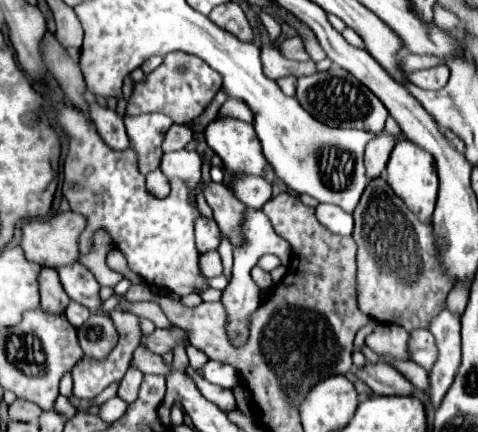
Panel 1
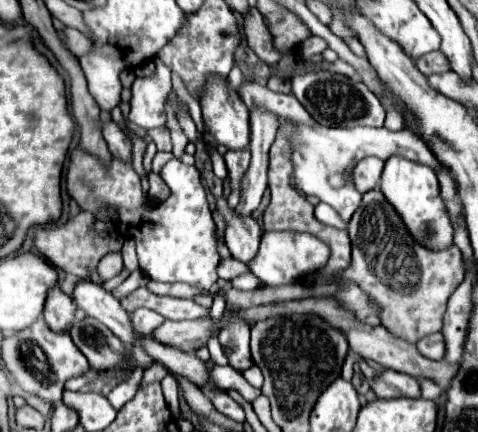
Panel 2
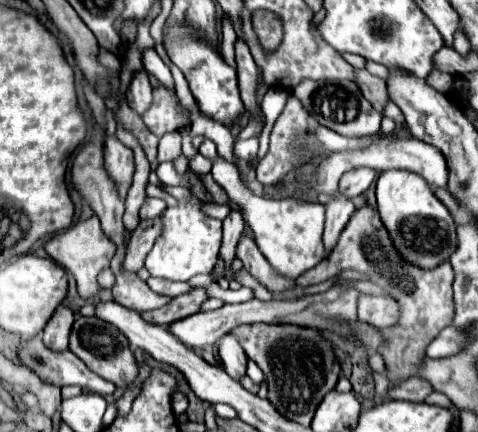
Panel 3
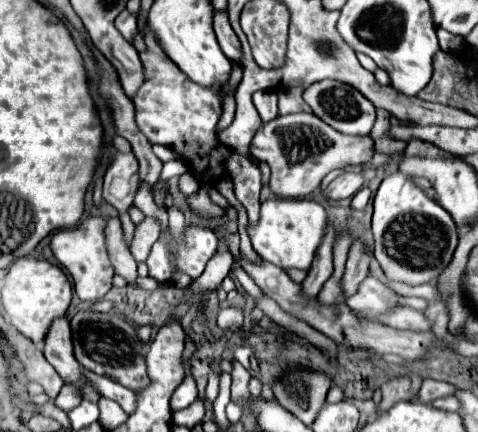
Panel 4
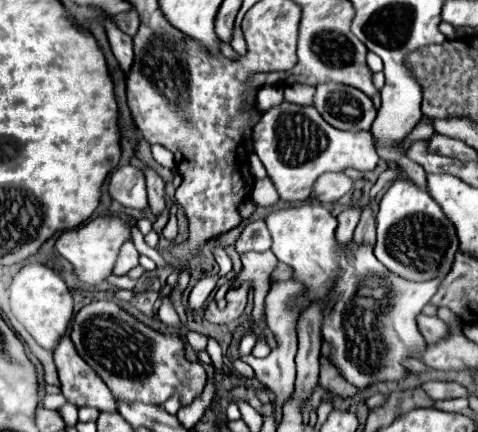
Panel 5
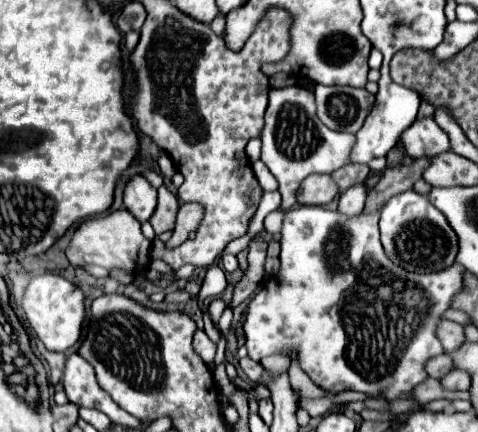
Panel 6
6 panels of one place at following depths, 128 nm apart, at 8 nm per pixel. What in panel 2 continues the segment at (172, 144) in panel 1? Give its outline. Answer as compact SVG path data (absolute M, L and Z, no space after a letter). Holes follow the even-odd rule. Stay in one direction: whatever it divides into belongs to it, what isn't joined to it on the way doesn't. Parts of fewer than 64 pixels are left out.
M152 128L152 130L146 130L146 132L154 140L154 144L156 144L158 150L170 150L172 148L168 128Z

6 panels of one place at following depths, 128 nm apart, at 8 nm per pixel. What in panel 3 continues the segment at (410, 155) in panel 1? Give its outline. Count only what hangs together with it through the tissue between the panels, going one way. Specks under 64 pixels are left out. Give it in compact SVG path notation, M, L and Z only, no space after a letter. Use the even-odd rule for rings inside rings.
M386 170L376 184L376 200L380 220L384 220L384 228L388 228L392 244L396 244L396 252L404 262L432 270L450 258L456 248L456 226L448 208L434 196L424 178L408 170Z

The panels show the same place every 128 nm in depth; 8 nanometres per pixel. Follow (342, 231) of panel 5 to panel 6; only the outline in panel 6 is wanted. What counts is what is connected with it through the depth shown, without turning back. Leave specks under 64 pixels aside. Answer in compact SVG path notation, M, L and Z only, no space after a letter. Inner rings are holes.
M354 184L346 192L340 194L338 210L342 214L346 214L346 216L356 216L356 214L360 214L364 210L364 202L366 202L364 184Z

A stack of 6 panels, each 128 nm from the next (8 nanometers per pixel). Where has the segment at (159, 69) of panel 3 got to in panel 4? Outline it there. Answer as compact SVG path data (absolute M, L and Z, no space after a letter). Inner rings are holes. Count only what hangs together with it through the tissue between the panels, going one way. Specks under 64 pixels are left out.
M124 10L122 16L116 18L116 28L120 30L120 34L124 38L128 38L128 42L132 42L132 36L138 32L138 28L136 28L136 16L132 12Z

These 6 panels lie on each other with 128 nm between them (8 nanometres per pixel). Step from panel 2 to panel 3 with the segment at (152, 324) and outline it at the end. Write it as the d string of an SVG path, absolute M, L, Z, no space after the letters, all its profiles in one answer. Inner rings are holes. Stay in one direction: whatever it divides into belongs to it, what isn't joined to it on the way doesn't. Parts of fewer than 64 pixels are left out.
M192 288L190 292L172 298L172 304L166 304L164 308L158 308L158 310L142 312L142 316L144 316L144 320L152 320L154 324L168 326L180 318L186 318L186 316L198 312L202 302L208 298L210 296L208 296L206 288Z

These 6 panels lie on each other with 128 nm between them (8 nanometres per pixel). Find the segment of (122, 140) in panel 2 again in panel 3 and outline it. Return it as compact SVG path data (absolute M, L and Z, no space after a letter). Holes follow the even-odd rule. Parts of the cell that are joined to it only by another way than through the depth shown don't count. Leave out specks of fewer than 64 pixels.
M106 138L106 150L104 150L104 168L108 168L108 176L112 176L112 182L116 184L116 190L122 198L126 198L126 192L132 184L134 174L134 154L130 148L126 148L118 138Z

